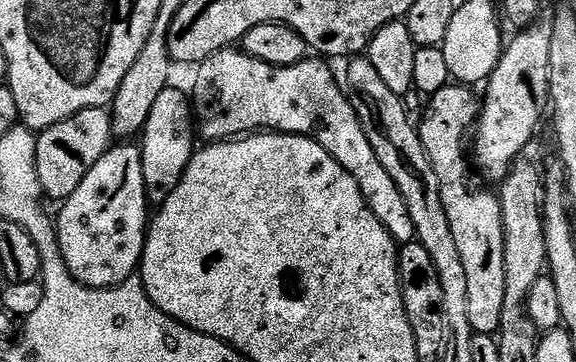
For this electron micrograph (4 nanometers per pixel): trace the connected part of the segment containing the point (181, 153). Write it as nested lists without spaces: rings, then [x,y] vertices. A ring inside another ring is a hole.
[[[171,85],[160,93],[159,97],[156,97],[140,141],[147,198],[156,205],[163,203],[179,185],[196,150],[196,144],[194,144],[196,120],[193,114],[193,102],[189,99],[187,92],[185,95],[176,87]]]

